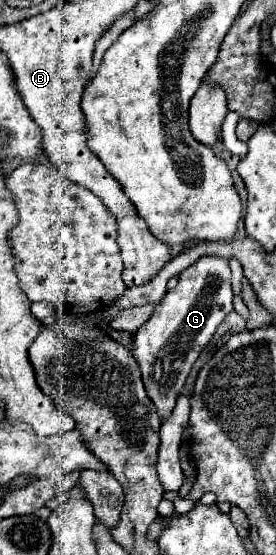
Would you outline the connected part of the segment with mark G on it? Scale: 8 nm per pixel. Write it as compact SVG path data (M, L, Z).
M204 256L180 272L176 288L164 294L164 298L154 306L152 316L138 328L132 346L134 360L142 370L144 388L162 418L172 414L192 364L200 356L202 348L210 342L218 324L234 310L232 298L228 260Z

